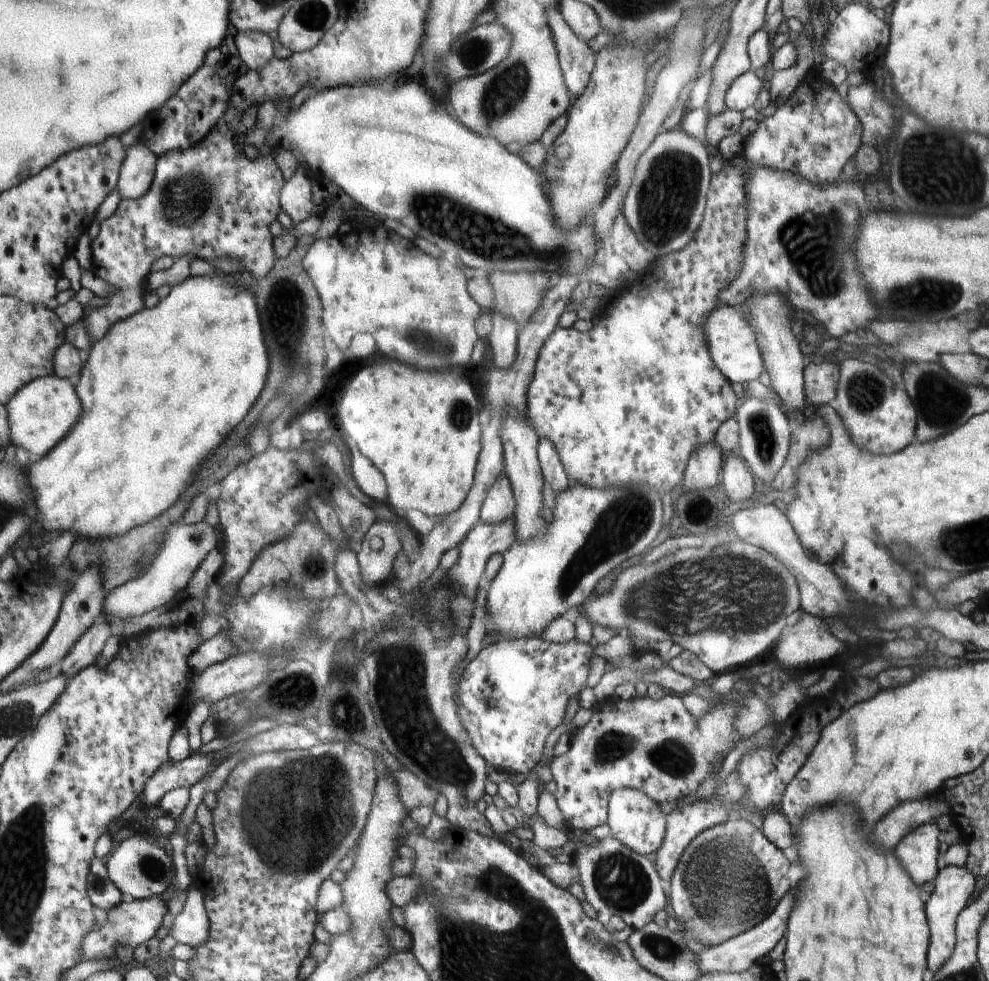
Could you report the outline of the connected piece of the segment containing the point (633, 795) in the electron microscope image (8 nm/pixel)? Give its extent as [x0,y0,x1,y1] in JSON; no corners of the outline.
[607,788,667,856]

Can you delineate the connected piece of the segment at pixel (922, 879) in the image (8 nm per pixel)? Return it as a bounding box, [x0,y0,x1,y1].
[894,822,939,887]

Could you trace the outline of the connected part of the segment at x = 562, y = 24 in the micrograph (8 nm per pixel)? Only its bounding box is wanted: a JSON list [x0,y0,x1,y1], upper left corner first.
[547,5,595,96]

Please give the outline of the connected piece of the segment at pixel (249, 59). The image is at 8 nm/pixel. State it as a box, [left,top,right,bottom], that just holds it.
[236,31,274,69]

